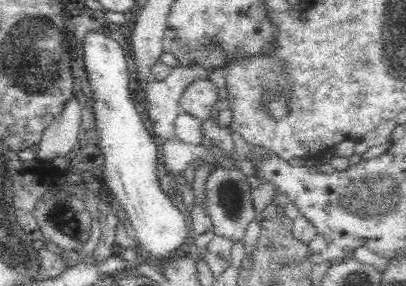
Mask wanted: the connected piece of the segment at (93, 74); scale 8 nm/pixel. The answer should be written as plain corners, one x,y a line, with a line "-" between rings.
98,30
82,37
82,62
88,75
88,91
94,115
94,146
102,157
102,182
108,186
115,202
125,211
131,234
142,246
142,252
155,258
177,254
189,241
186,216
162,190
157,176
158,145
138,115
129,90
129,71
124,50
116,40

